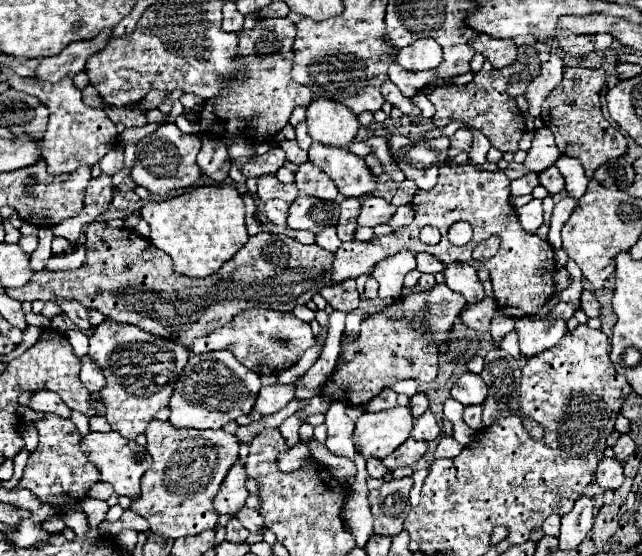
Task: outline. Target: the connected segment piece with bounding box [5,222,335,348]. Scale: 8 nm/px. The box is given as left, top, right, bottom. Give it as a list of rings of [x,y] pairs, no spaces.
[[[93,222],[85,230],[87,258],[81,268],[69,272],[35,272],[21,288],[7,288],[7,296],[19,302],[73,298],[85,308],[95,308],[105,316],[139,326],[161,338],[181,338],[191,348],[193,338],[207,336],[213,328],[227,324],[237,312],[249,308],[271,308],[291,312],[297,304],[307,304],[325,284],[331,282],[335,255],[317,244],[301,244],[289,236],[259,232],[227,260],[215,274],[189,278],[173,270],[173,260],[153,248],[151,240],[141,238],[129,228],[111,228]]]

